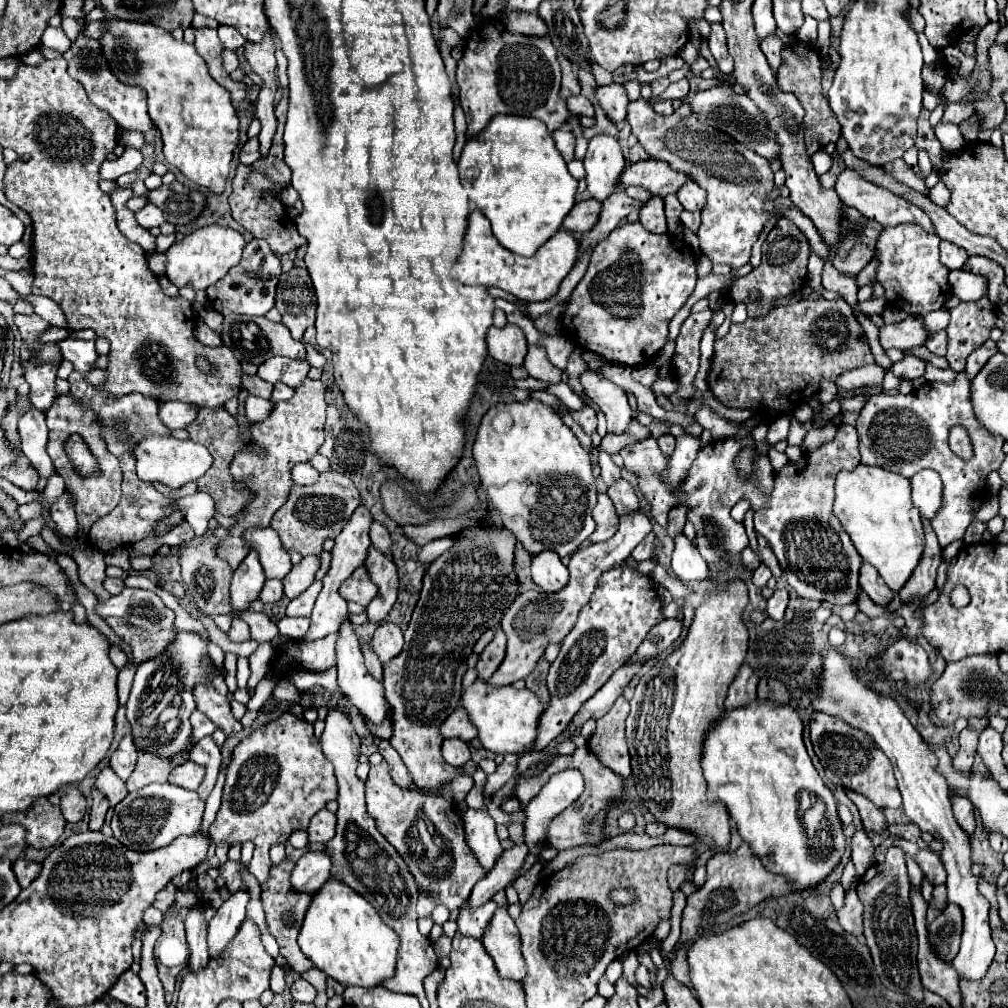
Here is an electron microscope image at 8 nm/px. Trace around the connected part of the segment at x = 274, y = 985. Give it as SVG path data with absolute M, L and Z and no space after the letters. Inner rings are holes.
M274 965L274 971L270 975L270 989L274 995L282 995L286 991L286 981L284 981L284 971L282 967Z

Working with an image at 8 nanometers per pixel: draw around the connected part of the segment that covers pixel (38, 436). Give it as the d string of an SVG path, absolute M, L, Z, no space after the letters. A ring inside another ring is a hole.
M30 409L18 425L22 437L22 451L34 465L40 477L48 477L48 469L52 469L52 461L46 453L48 443L48 427L44 413Z

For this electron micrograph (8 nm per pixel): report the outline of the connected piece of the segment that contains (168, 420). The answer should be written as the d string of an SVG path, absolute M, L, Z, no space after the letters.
M160 401L158 417L168 429L184 429L196 417L196 407L182 401Z

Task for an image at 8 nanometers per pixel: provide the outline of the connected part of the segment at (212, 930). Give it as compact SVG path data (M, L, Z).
M240 887L236 893L230 895L228 901L216 911L216 915L208 923L208 951L210 957L218 957L220 951L230 943L234 933L238 931L240 923L246 917L246 905L250 901L250 895L246 887Z

